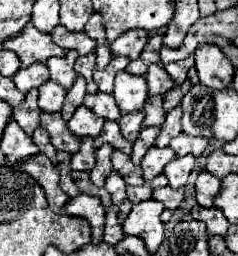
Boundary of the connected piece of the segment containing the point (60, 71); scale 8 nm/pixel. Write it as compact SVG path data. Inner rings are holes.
M70 50L64 58L50 58L46 62L48 72L50 72L50 80L62 84L66 90L72 88L72 82L76 80L76 72L74 72L74 62L76 62L78 54L76 50Z

